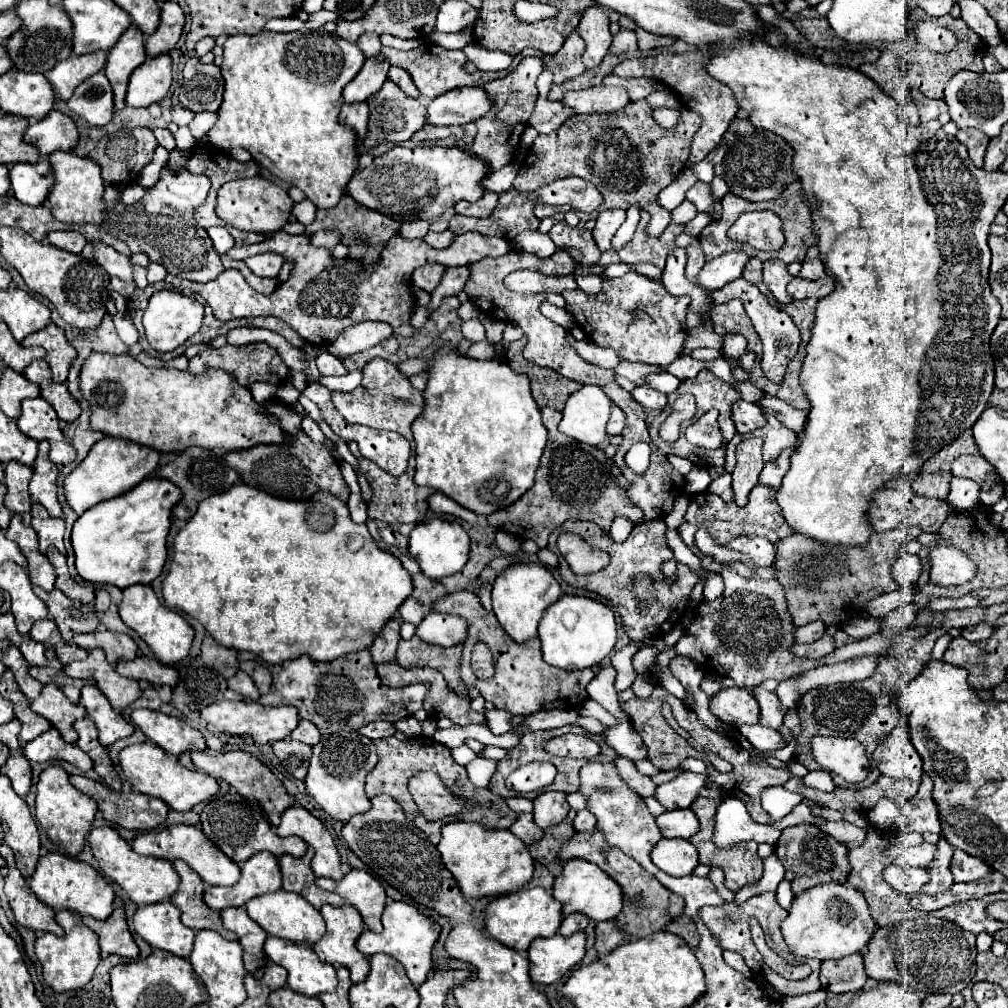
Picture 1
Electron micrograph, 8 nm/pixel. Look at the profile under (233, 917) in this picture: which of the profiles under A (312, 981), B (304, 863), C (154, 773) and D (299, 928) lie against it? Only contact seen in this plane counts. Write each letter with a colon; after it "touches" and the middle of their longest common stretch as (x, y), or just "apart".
A: touches (264, 950)
B: apart
C: apart
D: touches (255, 920)

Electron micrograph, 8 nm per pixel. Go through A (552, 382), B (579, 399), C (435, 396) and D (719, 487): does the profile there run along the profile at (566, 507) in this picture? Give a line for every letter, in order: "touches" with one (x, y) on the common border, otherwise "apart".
A: touches (551, 407)
B: touches (571, 437)
C: touches (535, 471)
D: apart

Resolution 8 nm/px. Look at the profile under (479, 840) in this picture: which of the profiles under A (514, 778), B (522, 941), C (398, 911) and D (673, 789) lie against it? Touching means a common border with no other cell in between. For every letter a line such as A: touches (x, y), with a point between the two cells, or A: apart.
A: apart
B: touches (509, 893)
C: apart
D: apart

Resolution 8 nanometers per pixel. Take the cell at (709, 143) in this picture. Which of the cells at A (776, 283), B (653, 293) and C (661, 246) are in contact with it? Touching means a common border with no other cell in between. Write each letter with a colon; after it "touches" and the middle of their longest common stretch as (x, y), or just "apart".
A: apart
B: apart
C: apart

